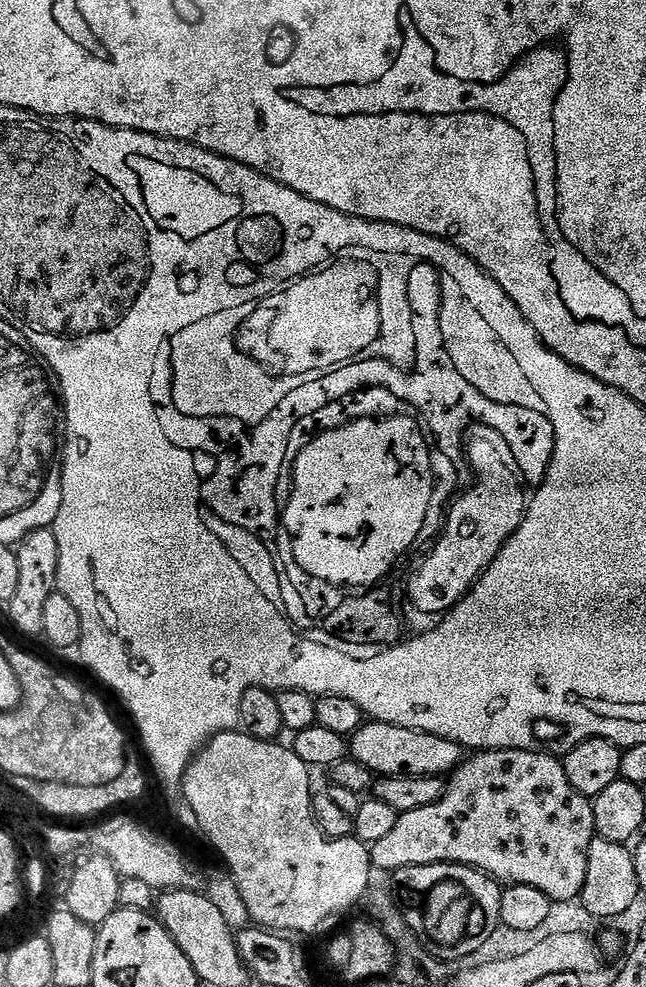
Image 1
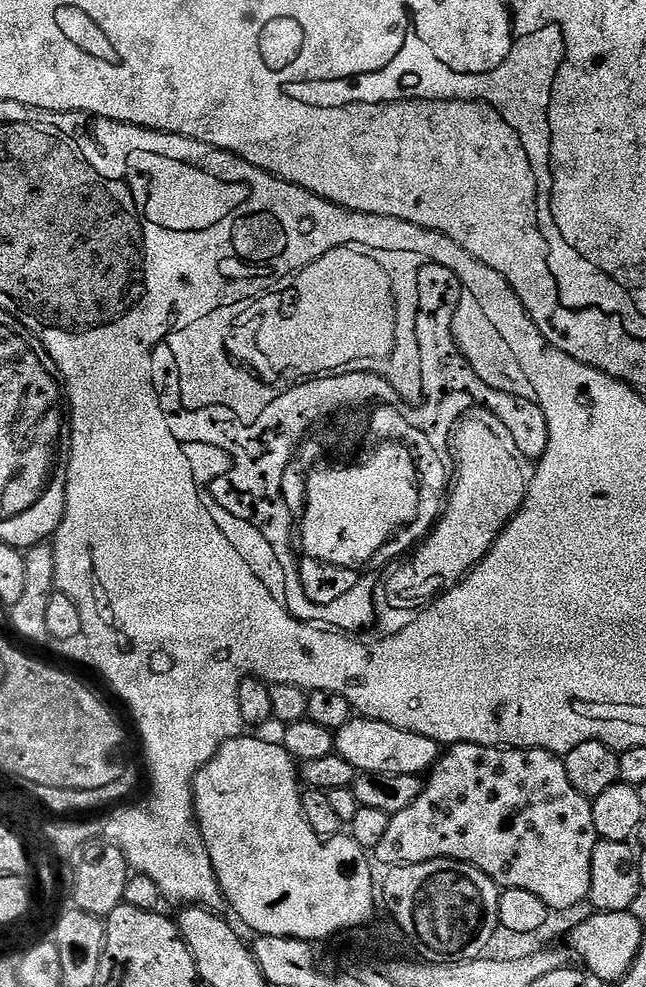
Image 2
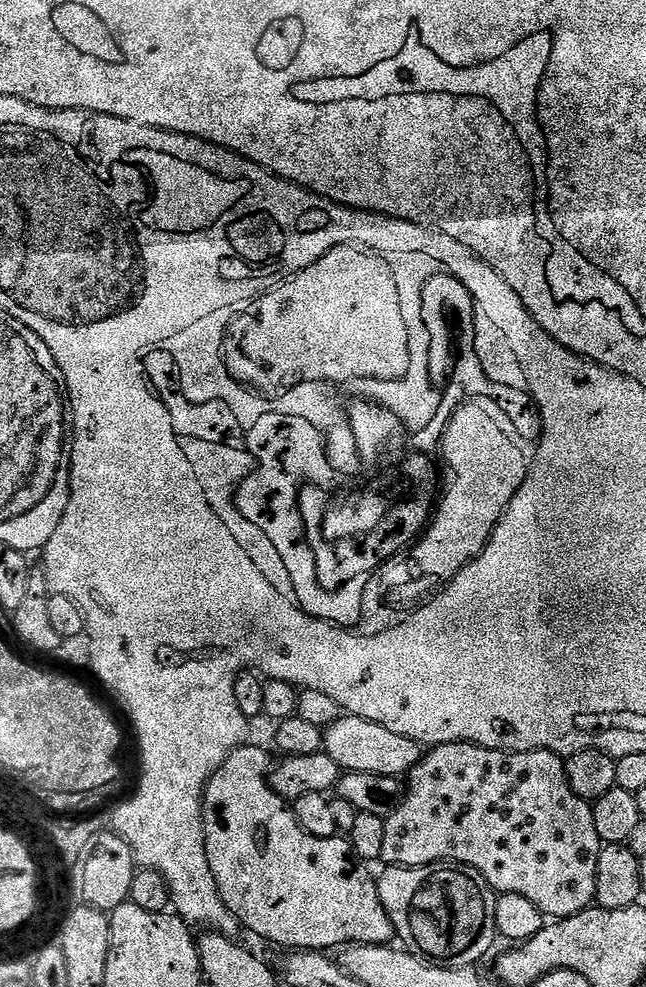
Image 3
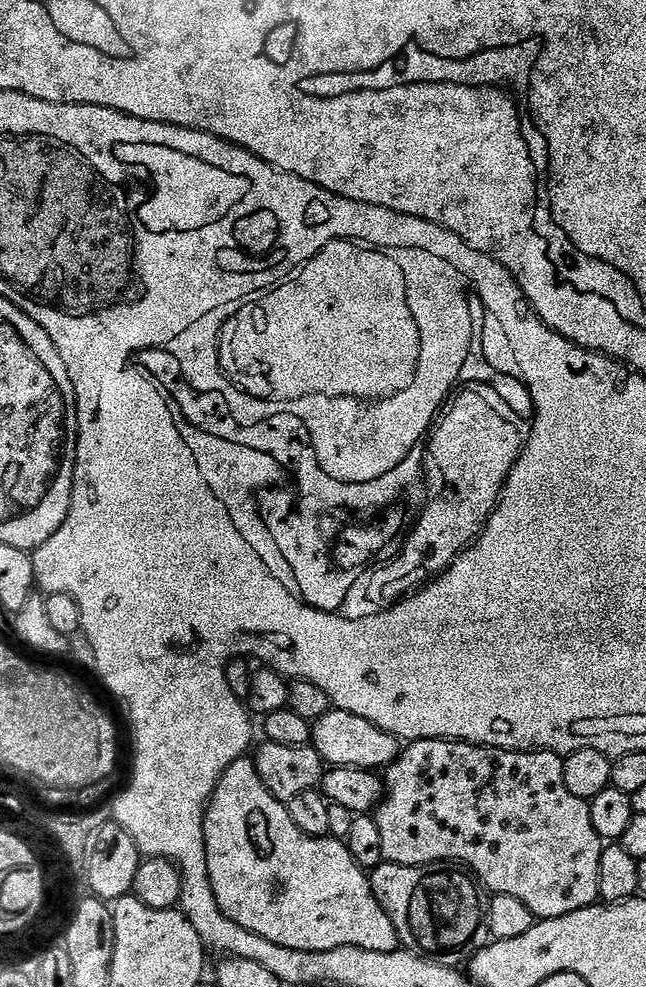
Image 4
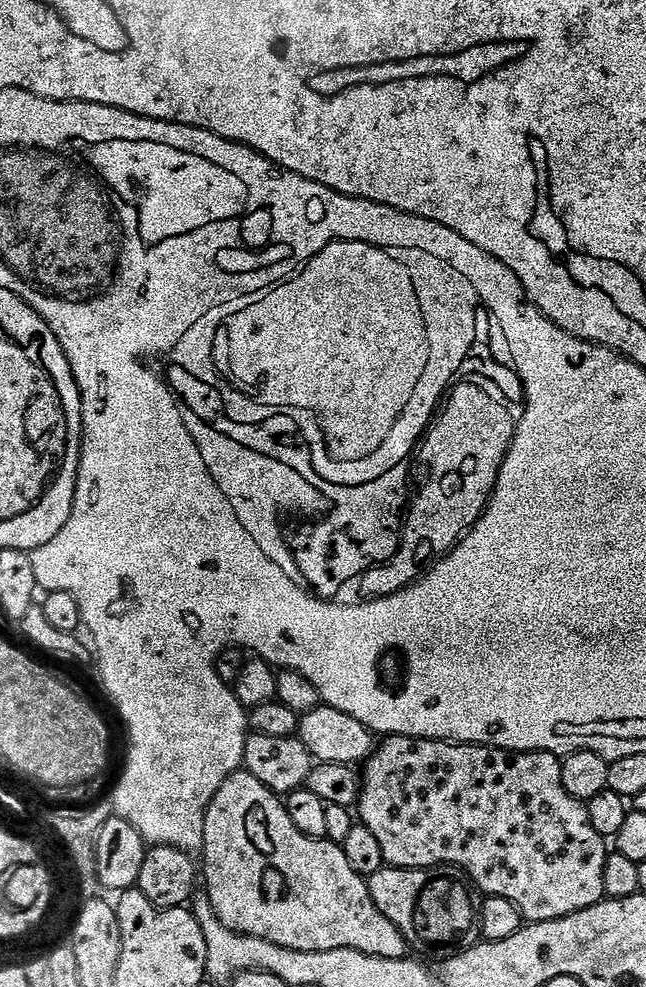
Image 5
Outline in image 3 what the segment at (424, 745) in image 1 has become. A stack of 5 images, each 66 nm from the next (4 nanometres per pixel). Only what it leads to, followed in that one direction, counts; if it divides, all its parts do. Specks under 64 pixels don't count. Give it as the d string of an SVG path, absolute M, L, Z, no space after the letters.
M340 715L331 726L324 729L324 746L322 751L334 758L344 772L365 772L366 774L386 774L387 776L407 777L422 755L421 745L410 738L402 738L400 732L390 730L386 726L378 726L378 722L370 722L361 716Z

